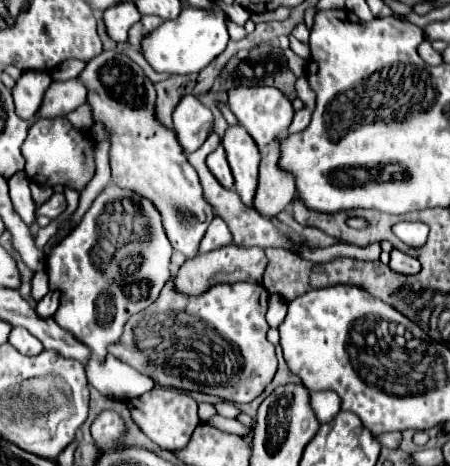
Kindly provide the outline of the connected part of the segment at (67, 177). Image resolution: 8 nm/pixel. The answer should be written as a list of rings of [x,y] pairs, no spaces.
[[[65,117],[57,119],[39,119],[31,129],[23,143],[23,157],[25,157],[25,171],[31,181],[39,185],[65,185],[75,191],[83,191],[85,185],[95,175],[95,143],[75,131]]]

